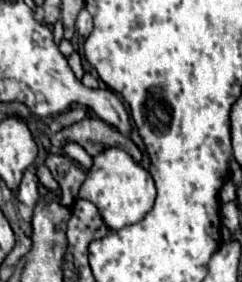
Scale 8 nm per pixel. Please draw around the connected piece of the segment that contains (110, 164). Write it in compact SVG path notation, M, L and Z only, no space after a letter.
M104 148L100 154L94 156L94 166L80 188L80 198L86 198L98 206L100 214L104 216L104 222L112 232L128 224L140 222L152 210L156 186L150 172L144 170L138 162L134 162L128 152L120 148Z

